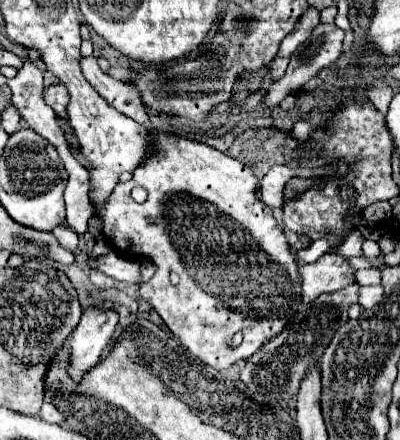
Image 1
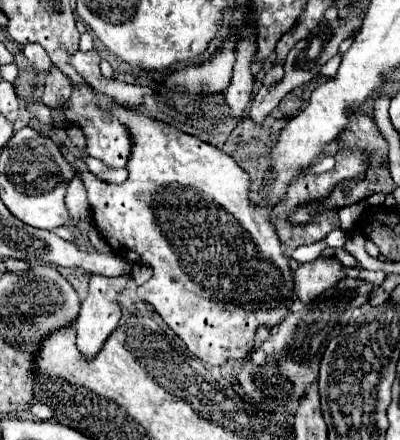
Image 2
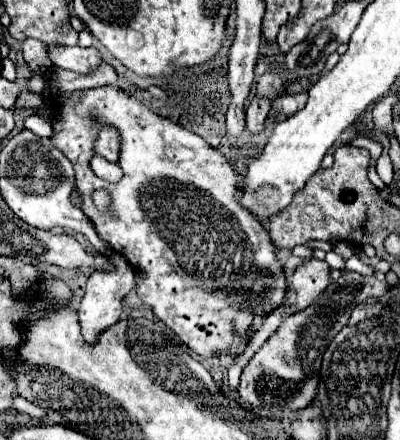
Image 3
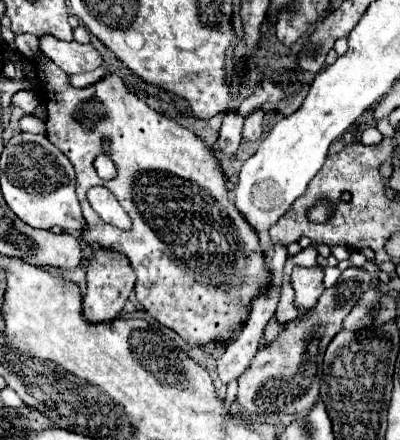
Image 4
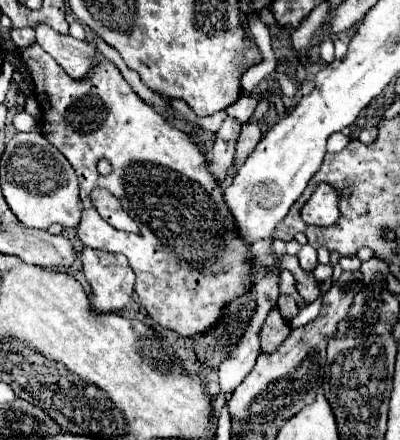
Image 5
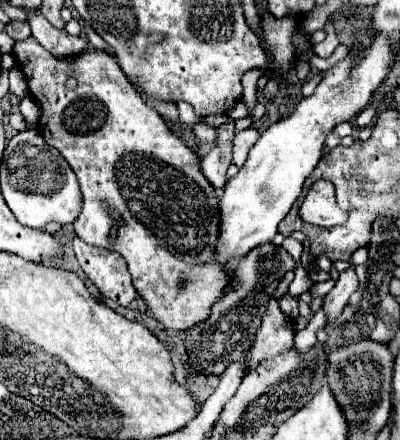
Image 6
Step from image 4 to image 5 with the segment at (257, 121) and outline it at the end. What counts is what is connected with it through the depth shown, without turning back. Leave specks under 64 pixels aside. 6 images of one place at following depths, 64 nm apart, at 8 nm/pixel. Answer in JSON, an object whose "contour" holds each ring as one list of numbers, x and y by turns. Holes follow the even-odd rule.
{"contour":[[244,124,242,126,242,132,240,132,240,138,238,138,238,144,236,144,234,164,232,164,234,172,246,162,246,158,256,148,256,144,260,142,260,138,262,138,262,132,260,132,258,124]]}

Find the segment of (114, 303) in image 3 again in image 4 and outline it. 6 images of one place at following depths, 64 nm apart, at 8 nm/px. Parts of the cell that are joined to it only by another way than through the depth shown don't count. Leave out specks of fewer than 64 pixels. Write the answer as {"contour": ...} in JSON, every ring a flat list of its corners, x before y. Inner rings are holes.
{"contour":[[94,250,90,254,90,258,86,260,86,284,88,284,88,292,84,296,84,316,88,322,108,322,112,318,116,318,120,314,120,310,124,308,130,292,134,290,134,282,136,282,136,274,128,262,128,258,124,258,122,254,116,252,108,252,108,250]]}

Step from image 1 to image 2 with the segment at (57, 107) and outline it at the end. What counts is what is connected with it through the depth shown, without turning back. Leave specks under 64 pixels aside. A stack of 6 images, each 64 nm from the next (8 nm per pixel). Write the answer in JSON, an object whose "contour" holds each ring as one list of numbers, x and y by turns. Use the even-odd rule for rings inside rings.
{"contour":[[52,66,47,75,42,101,50,108,62,106,72,94,72,82,57,68]]}

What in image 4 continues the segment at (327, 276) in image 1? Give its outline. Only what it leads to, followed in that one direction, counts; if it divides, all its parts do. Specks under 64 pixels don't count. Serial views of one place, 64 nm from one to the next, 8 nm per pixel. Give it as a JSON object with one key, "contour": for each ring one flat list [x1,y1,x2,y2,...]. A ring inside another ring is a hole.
{"contour":[[294,266,292,282,294,282,298,310,308,310,318,302,320,294,324,292,322,278,324,278,324,272,320,270,320,266,314,266,314,268]]}

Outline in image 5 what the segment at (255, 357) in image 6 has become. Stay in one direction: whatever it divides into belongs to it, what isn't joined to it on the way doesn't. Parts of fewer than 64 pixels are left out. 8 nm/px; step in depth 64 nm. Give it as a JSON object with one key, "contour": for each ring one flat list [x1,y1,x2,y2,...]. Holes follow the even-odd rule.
{"contour":[[274,306,260,330,260,352,274,352,290,336,290,324,280,316,278,306]]}

